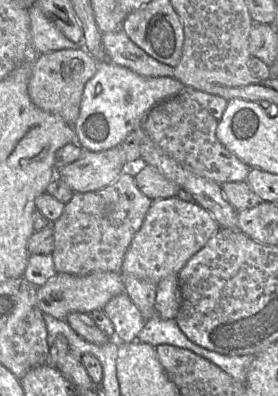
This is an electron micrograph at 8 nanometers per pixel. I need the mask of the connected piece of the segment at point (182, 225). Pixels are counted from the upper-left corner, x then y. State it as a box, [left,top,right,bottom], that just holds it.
[121,196,220,284]

